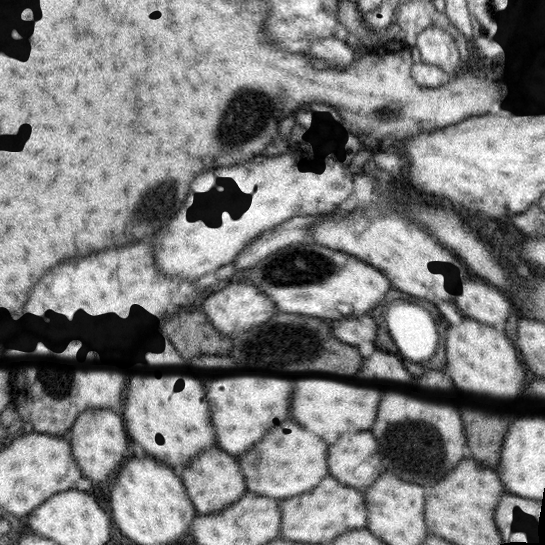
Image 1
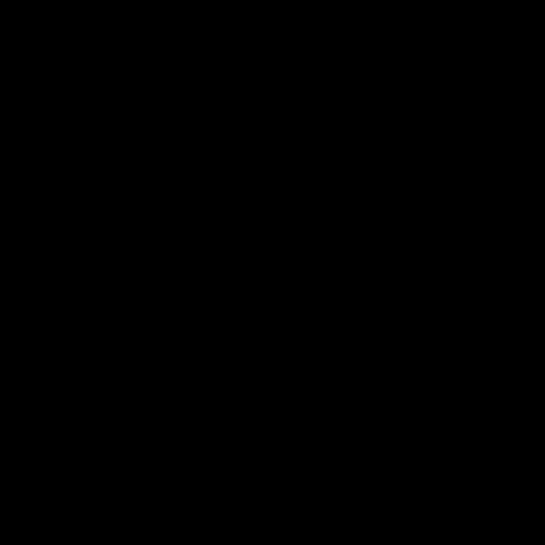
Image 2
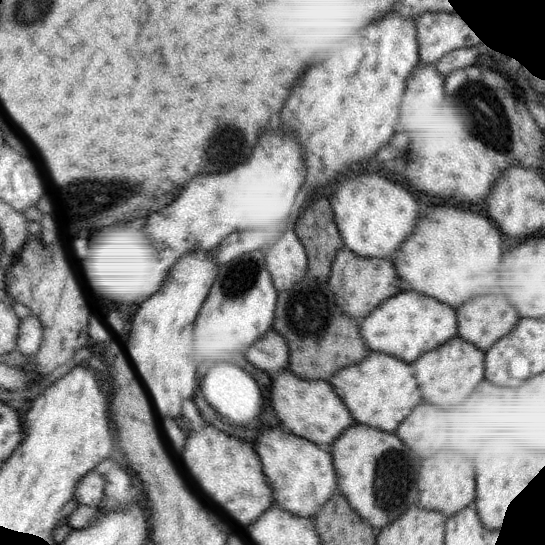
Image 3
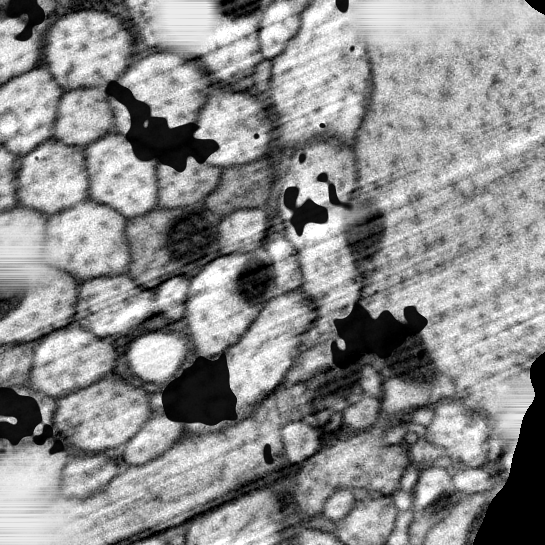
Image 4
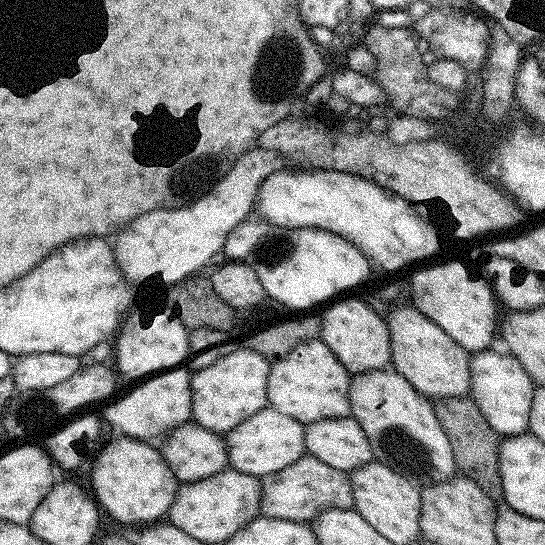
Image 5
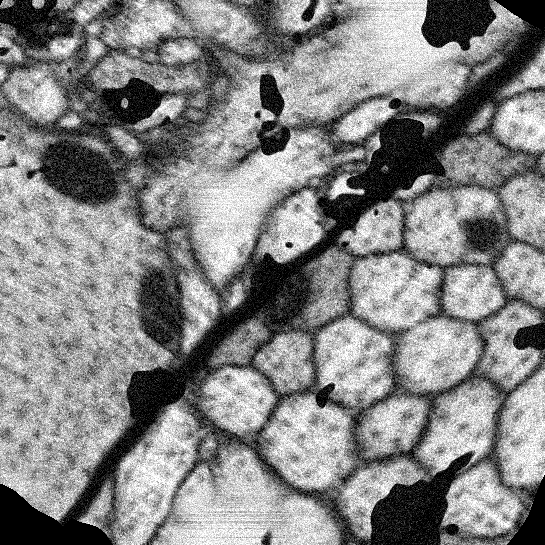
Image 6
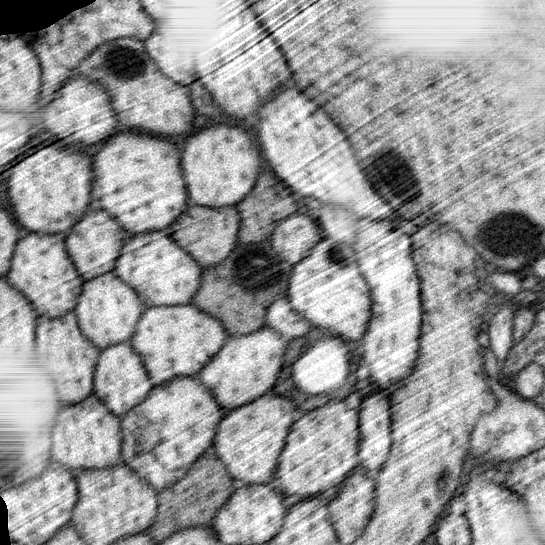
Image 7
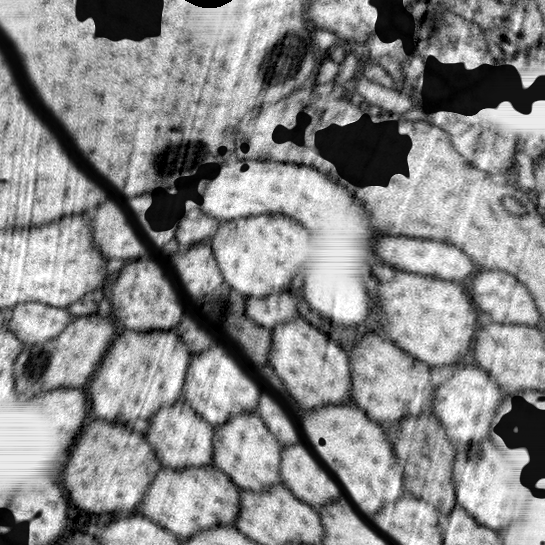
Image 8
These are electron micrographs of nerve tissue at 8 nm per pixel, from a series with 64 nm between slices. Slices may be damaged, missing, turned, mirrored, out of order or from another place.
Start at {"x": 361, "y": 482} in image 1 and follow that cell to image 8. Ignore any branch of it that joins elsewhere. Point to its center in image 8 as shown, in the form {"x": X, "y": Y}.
{"x": 313, "y": 473}

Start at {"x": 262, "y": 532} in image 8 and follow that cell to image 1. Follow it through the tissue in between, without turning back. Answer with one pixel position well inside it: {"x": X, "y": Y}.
{"x": 320, "y": 515}

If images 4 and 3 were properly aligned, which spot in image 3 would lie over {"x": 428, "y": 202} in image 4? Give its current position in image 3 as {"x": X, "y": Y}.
{"x": 186, "y": 81}

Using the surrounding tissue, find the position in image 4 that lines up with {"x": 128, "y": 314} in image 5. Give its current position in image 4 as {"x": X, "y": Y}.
{"x": 280, "y": 119}

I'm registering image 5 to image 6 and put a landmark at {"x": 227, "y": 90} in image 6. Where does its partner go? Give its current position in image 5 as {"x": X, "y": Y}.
{"x": 426, "y": 133}

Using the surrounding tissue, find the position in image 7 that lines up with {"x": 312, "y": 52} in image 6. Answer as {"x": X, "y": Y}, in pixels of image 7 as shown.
{"x": 450, "y": 457}

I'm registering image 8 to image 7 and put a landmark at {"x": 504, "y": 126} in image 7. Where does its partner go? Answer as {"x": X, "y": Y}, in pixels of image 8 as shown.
{"x": 161, "y": 53}

